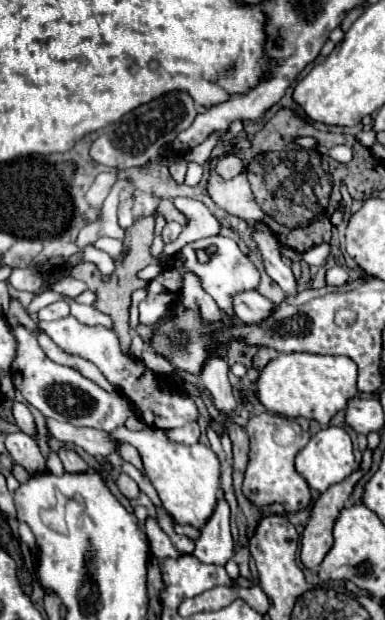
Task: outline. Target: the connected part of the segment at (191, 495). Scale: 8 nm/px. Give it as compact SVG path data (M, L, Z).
M119 427L111 431L109 437L111 441L131 443L139 451L143 459L145 475L151 479L153 487L157 489L163 507L175 517L177 523L193 525L193 527L205 525L205 521L211 517L215 509L219 483L221 483L219 461L217 455L211 451L211 447L205 447L201 443L179 445L171 441L163 429L155 429L155 427L145 427L141 431L129 431L125 427Z

